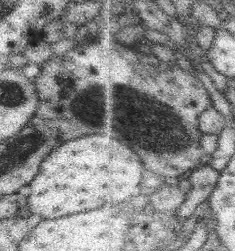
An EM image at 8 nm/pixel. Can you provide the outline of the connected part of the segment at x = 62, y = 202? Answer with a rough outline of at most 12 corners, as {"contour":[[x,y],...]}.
{"contour":[[116,137],[56,147],[28,205],[58,219],[142,195],[142,157]]}

